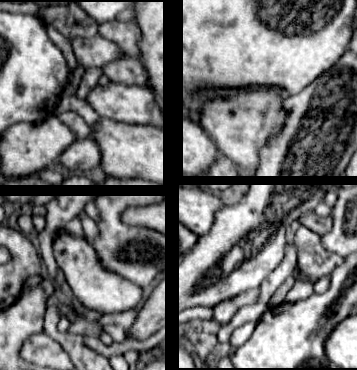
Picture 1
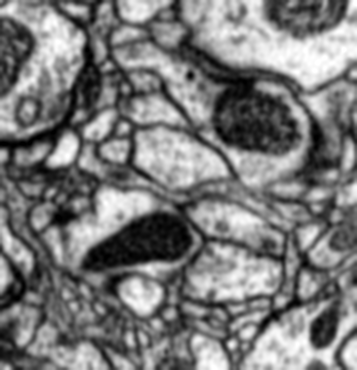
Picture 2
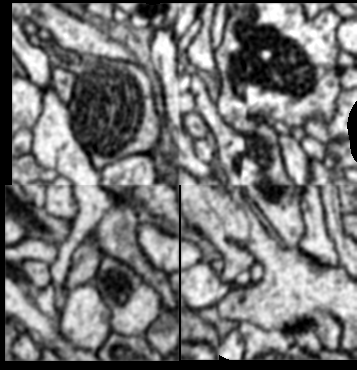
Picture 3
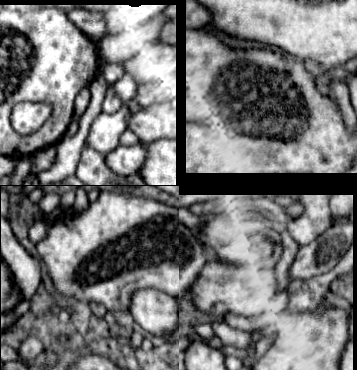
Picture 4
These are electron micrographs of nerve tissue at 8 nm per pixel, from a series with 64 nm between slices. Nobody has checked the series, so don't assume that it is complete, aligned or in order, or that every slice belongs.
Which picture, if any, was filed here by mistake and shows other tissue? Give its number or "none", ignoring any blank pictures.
3

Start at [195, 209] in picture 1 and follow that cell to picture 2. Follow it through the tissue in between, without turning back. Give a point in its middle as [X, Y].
[216, 218]

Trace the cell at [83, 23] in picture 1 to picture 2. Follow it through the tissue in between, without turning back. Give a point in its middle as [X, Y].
[105, 21]

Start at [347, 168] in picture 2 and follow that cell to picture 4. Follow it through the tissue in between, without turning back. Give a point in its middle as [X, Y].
[340, 91]

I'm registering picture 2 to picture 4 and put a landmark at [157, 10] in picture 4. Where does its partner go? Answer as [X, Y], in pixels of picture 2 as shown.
[165, 12]

